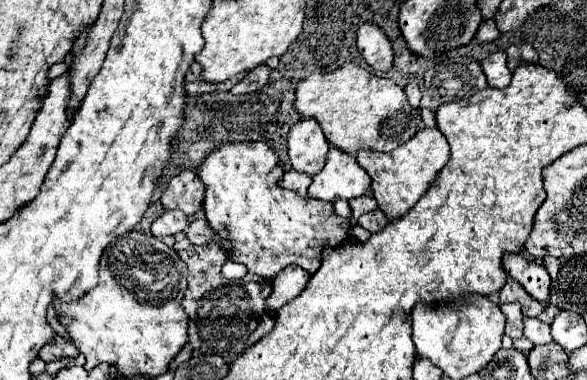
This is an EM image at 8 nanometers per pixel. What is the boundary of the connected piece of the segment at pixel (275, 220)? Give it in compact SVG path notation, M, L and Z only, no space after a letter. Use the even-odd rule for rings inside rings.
M241 141L241 143L225 143L217 147L217 151L209 153L209 159L201 163L197 169L199 179L205 183L205 199L203 199L203 211L209 219L209 225L223 237L233 243L231 261L243 263L249 273L255 273L263 279L273 279L281 269L287 265L299 265L309 273L315 273L321 267L321 253L323 247L339 247L343 241L347 241L349 221L339 217L333 211L331 203L317 201L317 199L305 199L299 197L293 191L281 189L279 181L283 175L283 165L273 149L269 149L267 143L261 141Z

